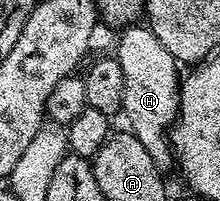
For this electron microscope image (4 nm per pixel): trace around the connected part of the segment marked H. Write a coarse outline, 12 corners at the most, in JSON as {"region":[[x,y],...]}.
{"region":[[147,25],[120,32],[121,111],[162,169],[174,166],[179,64]]}

